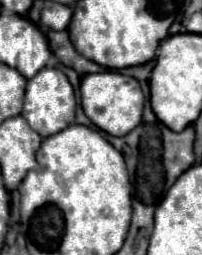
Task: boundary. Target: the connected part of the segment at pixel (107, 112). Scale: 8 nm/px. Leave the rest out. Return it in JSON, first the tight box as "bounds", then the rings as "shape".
{"bounds":[80,71,144,137],"shape":[[[102,71],[102,73],[90,73],[82,77],[82,87],[80,87],[80,97],[82,97],[82,109],[86,117],[106,131],[108,135],[122,137],[130,133],[136,125],[142,121],[142,107],[144,107],[144,93],[140,89],[140,83],[124,75],[120,71]]]}

